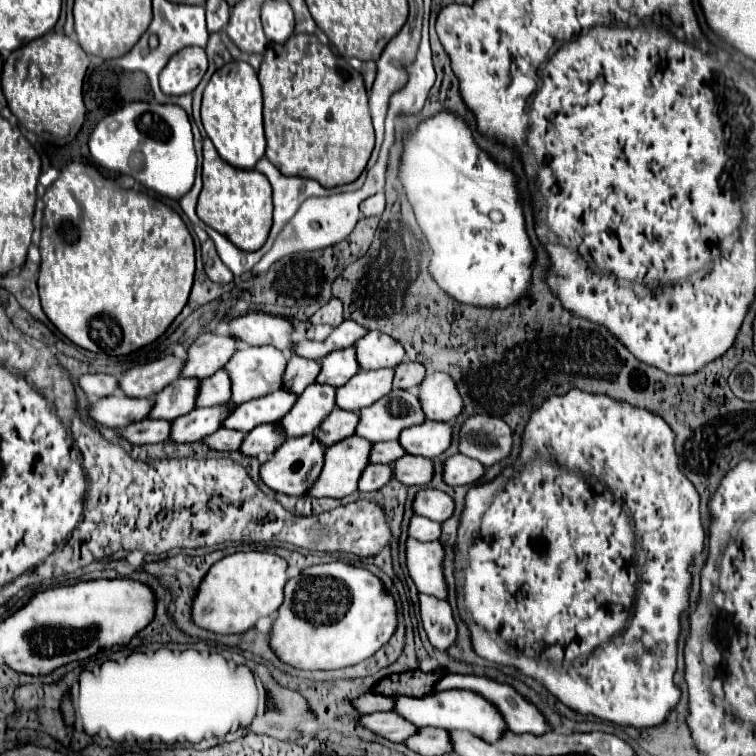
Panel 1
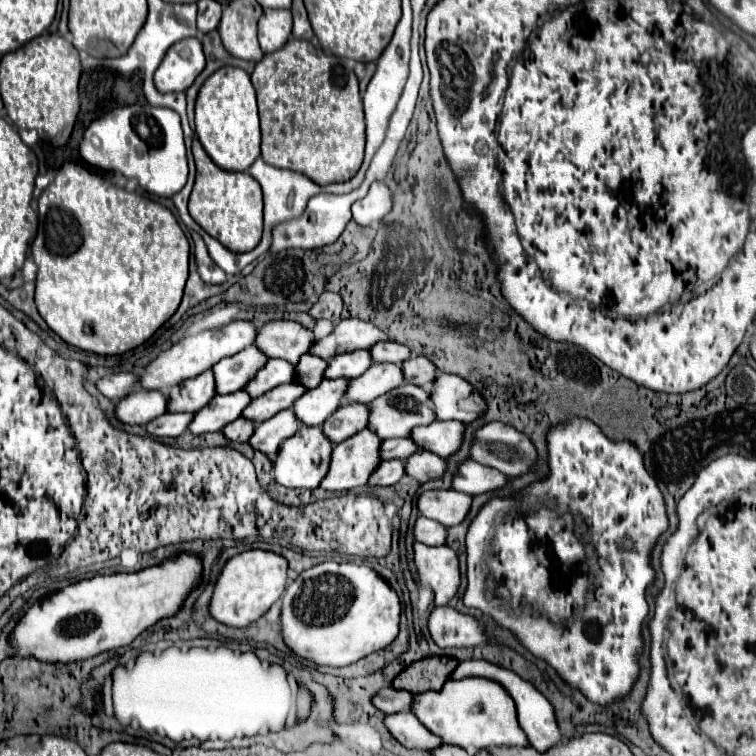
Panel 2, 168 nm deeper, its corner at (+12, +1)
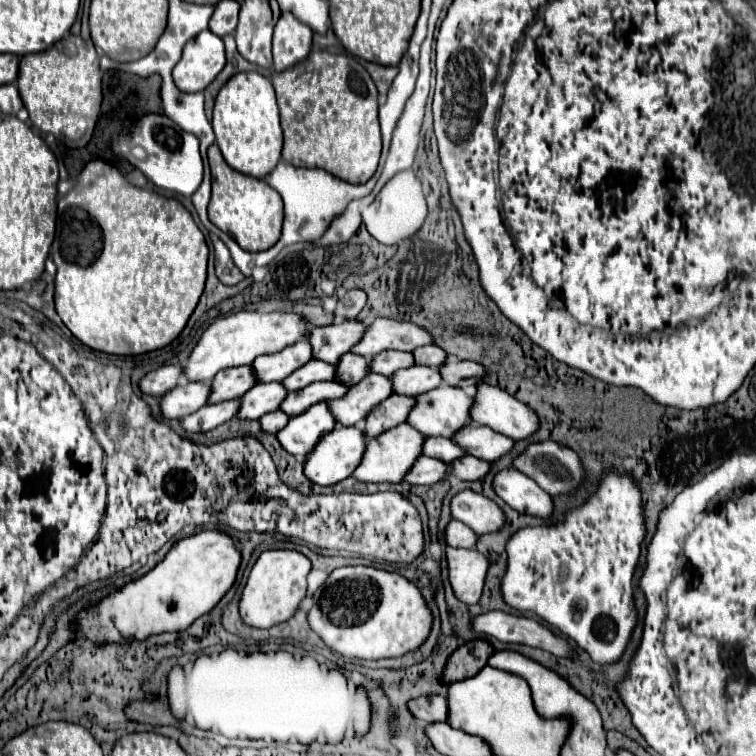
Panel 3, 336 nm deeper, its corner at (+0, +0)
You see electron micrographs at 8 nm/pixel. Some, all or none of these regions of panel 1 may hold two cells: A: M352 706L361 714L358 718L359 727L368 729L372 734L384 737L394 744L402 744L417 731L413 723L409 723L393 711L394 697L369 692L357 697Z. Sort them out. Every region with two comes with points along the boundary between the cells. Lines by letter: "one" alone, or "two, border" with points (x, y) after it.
A: two, border (392, 711), (376, 711), (361, 714)

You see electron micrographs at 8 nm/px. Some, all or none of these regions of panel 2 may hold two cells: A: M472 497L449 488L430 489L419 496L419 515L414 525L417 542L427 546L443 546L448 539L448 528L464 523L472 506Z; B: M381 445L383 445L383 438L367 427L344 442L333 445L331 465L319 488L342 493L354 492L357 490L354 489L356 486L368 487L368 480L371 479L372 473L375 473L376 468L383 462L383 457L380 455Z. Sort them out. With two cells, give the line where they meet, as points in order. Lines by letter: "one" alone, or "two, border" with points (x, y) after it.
A: two, border (419, 515), (435, 519), (447, 528)
B: one

